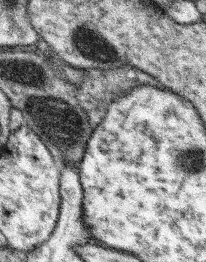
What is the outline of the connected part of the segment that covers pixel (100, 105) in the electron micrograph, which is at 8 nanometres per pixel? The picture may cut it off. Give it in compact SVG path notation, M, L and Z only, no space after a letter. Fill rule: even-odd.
M129 65L114 69L86 69L80 86L80 101L88 115L89 125L95 127L106 115L106 105L141 84L162 87L156 79Z

